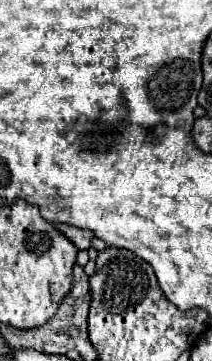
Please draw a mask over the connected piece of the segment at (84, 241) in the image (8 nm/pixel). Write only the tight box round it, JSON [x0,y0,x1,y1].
[56,225,94,249]

